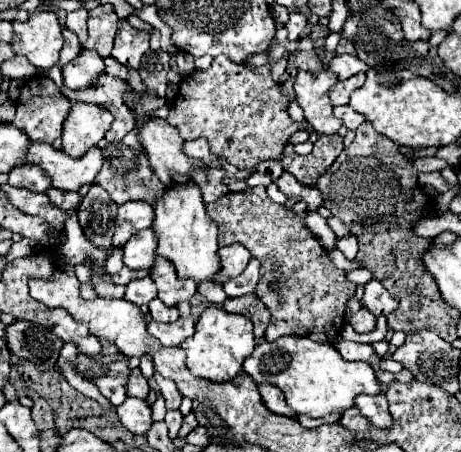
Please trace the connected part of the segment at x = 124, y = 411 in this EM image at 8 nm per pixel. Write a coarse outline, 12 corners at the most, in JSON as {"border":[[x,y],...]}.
{"border":[[128,397],[116,409],[122,425],[144,435],[152,425],[146,401]]}

